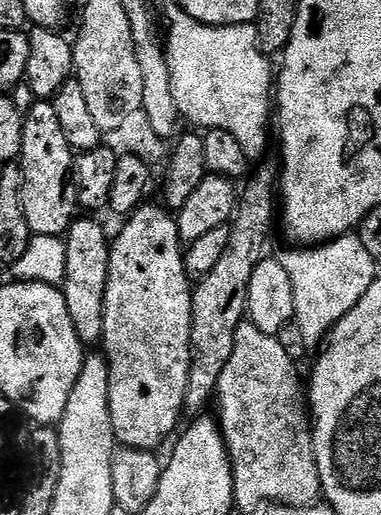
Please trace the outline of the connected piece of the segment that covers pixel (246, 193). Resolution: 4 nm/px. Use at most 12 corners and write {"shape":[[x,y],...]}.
{"shape":[[278,169],[243,182],[218,267],[192,290],[185,410],[205,412],[278,217]]}

